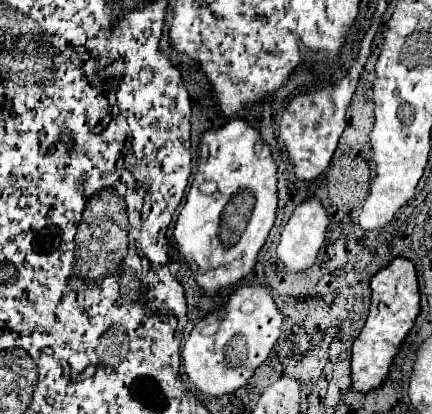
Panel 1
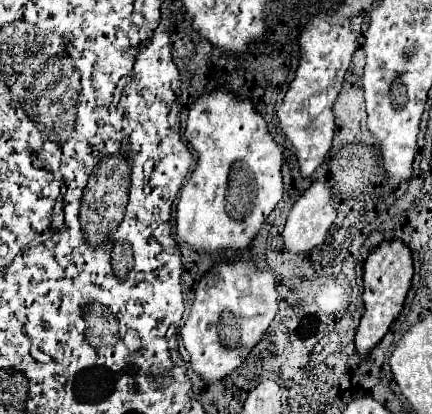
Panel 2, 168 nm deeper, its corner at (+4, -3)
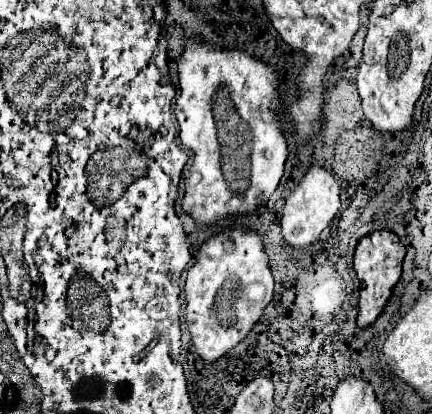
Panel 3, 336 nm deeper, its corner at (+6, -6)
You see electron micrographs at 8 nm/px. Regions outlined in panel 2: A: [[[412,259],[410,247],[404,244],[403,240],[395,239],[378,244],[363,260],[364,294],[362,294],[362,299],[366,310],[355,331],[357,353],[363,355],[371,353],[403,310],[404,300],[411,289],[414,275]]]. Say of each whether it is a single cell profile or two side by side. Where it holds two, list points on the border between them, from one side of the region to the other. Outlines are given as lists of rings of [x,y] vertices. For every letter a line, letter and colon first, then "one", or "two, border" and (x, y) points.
A: one

